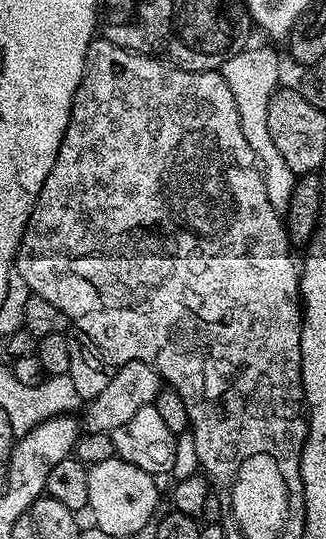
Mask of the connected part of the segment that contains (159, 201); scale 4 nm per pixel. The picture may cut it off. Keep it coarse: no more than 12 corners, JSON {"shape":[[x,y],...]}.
{"shape":[[105,39],[16,258],[184,399],[306,442],[299,266],[221,72]]}

